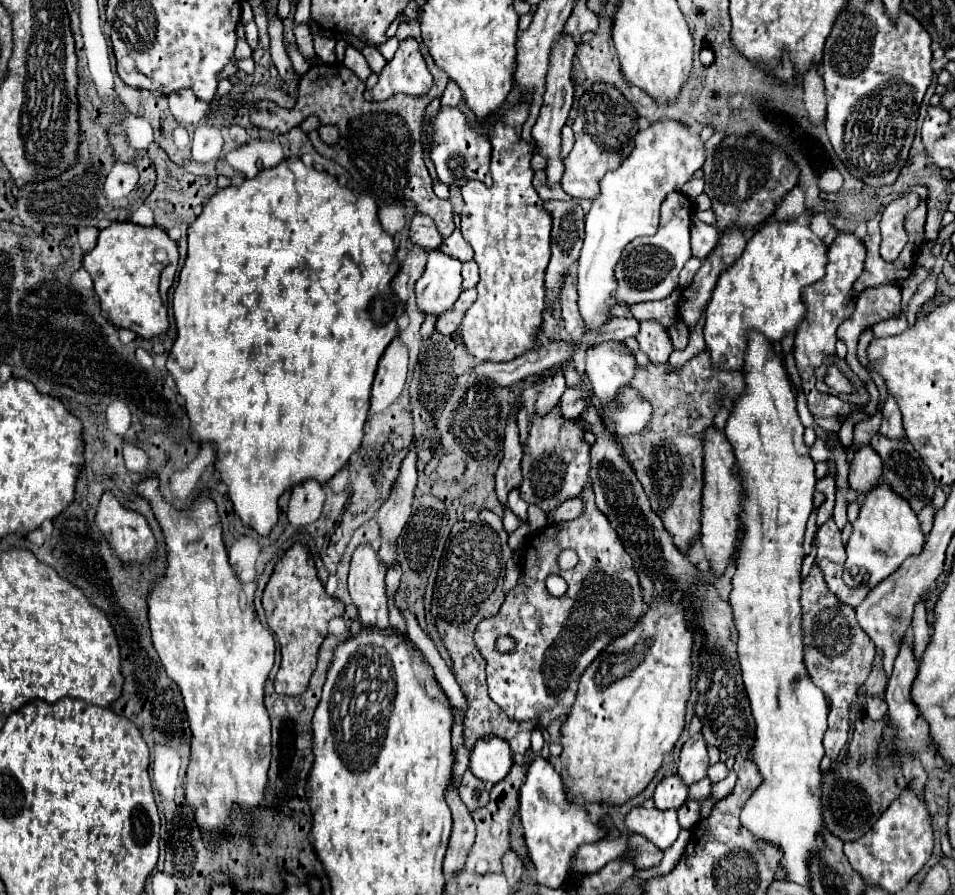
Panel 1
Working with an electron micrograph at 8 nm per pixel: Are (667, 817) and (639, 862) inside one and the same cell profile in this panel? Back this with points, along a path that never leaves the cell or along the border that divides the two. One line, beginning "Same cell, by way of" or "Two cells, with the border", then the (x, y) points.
Two cells, with the border (630, 834), (639, 834), (641, 837), (647, 838), (648, 842), (651, 842), (654, 846), (656, 846), (657, 849), (660, 849), (663, 853)

